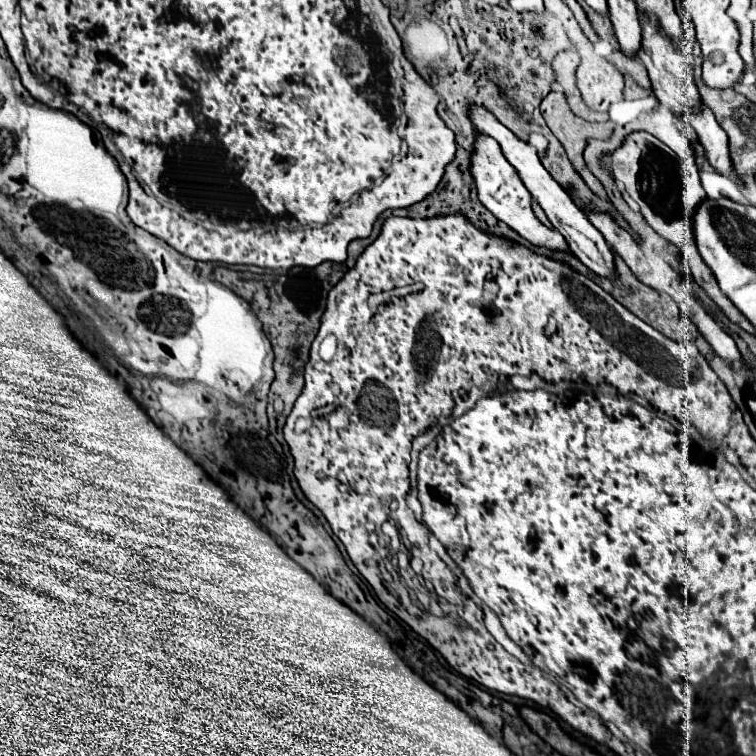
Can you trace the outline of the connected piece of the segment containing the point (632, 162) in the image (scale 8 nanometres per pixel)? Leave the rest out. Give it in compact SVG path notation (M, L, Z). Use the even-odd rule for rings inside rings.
M633 131L629 133L629 137L625 137L623 145L613 153L613 165L611 165L611 173L613 177L625 185L625 191L629 193L631 199L635 199L641 207L641 215L645 217L645 221L667 241L675 243L681 253L683 253L683 261L685 265L691 269L693 279L699 287L703 287L703 291L721 307L721 311L733 321L737 323L741 329L745 329L747 333L755 333L755 327L739 313L739 309L721 293L721 289L717 287L717 281L711 273L711 269L703 263L697 247L695 247L695 237L693 237L693 211L695 207L705 199L705 189L699 181L699 169L695 165L695 155L691 149L691 163L685 165L685 171L679 163L677 153L667 147L663 141L659 141L655 135L647 133L647 131Z

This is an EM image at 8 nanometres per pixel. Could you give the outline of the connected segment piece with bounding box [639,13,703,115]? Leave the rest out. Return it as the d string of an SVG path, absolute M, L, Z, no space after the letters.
M641 13L641 25L643 25L643 43L639 49L639 57L643 59L647 71L649 71L649 79L651 79L651 89L653 95L659 99L659 103L671 113L671 115L685 115L691 111L699 111L703 101L699 97L699 91L693 83L693 75L691 69L687 69L685 65L685 57L679 53L677 45L673 45L667 37L663 37L657 29L657 25L647 19Z

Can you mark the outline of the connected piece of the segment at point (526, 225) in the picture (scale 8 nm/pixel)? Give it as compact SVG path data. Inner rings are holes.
M475 131L475 143L473 143L473 153L471 153L469 173L475 181L479 201L489 211L493 211L497 219L501 219L511 229L515 229L531 245L543 245L549 249L563 249L563 251L567 249L563 235L555 229L545 227L535 217L535 213L531 209L533 197L529 197L529 189L525 189L525 185L521 185L521 177L517 177L517 169L513 169L513 165L509 165L509 161L505 161L505 155L501 153L501 145L497 145L497 141L493 141L491 137L485 137L483 133L477 133L477 131Z

